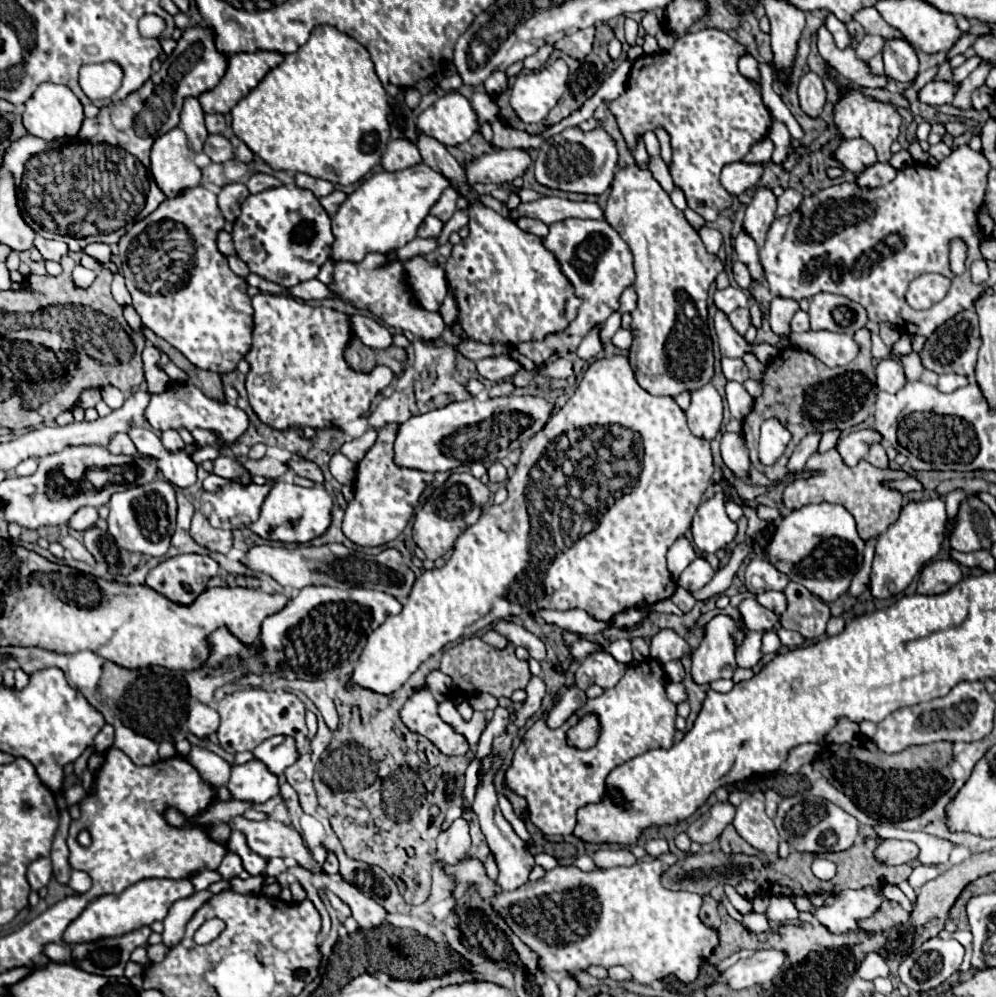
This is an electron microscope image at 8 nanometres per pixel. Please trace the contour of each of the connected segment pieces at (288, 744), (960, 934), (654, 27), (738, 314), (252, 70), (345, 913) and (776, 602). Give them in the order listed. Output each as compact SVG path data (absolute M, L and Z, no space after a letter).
M275 735L265 739L257 749L253 749L253 753L255 753L255 759L263 761L267 769L275 775L281 775L287 767L291 767L299 759L295 739L285 735Z
M943 931L939 937L953 937L953 939L957 939L963 947L971 947L971 945L973 945L973 935L971 935L969 931L955 931L955 933Z
M653 11L645 13L645 17L643 17L641 25L643 25L643 29L647 31L647 35L655 35L655 33L661 29L661 23L657 21L657 17L655 17L655 13L653 13Z
M735 309L735 311L733 311L733 313L729 313L727 317L729 317L729 321L731 321L733 329L735 329L741 337L745 337L745 333L747 333L747 329L749 329L749 325L751 325L749 309Z
M255 51L255 53L235 53L227 57L227 71L221 77L221 81L199 95L201 107L205 113L229 113L239 99L243 99L271 69L275 69L281 61L285 59L283 53L279 51Z
M325 891L325 897L327 897L327 899L329 899L329 903L333 905L333 909L337 911L339 919L345 919L345 917L349 917L349 915L351 915L351 913L349 913L349 907L347 907L347 905L345 905L345 903L335 895L335 893L327 893L327 891Z
M765 591L765 593L759 593L757 601L763 607L771 609L773 613L777 613L777 615L781 615L787 609L787 597L785 597L783 591Z

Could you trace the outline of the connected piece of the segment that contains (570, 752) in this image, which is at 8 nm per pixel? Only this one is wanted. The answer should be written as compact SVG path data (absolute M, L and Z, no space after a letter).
M645 659L635 667L629 667L617 687L607 689L597 699L587 699L585 705L571 715L571 719L577 719L589 711L595 711L599 715L599 739L597 745L587 751L569 747L563 741L563 733L569 729L571 719L555 729L555 733L551 733L543 721L537 721L523 735L521 745L513 755L513 765L505 773L505 783L517 795L523 795L527 799L531 821L543 831L543 835L571 835L577 809L589 803L599 803L605 797L609 797L619 807L627 805L623 795L613 793L605 781L615 767L631 761L635 755L647 753L651 749L669 749L673 745L673 735L677 731L677 707L667 699L665 689L667 673L663 671L661 663L657 659Z

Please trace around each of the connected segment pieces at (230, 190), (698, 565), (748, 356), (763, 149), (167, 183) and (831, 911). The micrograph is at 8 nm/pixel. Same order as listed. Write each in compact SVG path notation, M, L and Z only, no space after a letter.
M227 183L225 187L221 187L221 193L217 195L217 203L219 203L219 209L221 209L225 221L233 223L237 219L239 205L241 205L241 201L245 201L247 195L249 195L249 191L243 183Z
M697 557L697 559L695 559L695 561L681 573L681 577L679 577L679 585L693 593L693 591L699 591L701 587L705 587L705 585L711 581L713 575L715 575L713 567L711 567L705 559Z
M747 351L741 359L745 361L745 365L747 365L747 369L749 369L749 377L755 379L755 381L759 381L759 379L763 377L763 369L765 369L765 365L763 365L751 351Z
M765 137L763 141L759 141L751 147L751 151L743 157L743 163L749 163L749 165L767 163L771 159L771 153L773 153L773 143L771 143L771 139Z
M175 127L157 137L151 149L151 175L167 197L177 197L187 187L197 187L201 169L193 161L195 151L187 135Z
M859 889L859 891L841 891L837 897L835 897L835 903L831 907L823 907L823 909L815 909L807 897L795 897L793 903L799 911L811 911L815 915L815 919L819 923L823 923L831 933L843 933L843 931L849 931L849 929L859 929L857 927L857 921L863 919L863 917L869 917L879 905L881 905L881 899L883 899L883 893L875 893L873 889Z

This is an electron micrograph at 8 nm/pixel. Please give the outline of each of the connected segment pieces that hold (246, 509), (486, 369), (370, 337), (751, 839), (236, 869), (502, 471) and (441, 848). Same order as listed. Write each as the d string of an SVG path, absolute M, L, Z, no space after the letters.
M267 479L263 485L243 485L241 481L231 481L215 493L203 491L201 513L209 519L213 527L219 529L243 529L257 521L261 505L269 495L273 481Z
M503 353L503 355L493 355L493 357L485 357L475 361L479 375L483 375L489 381L503 381L511 375L515 375L521 369L521 363L517 359L513 359L511 355Z
M351 315L353 331L355 335L373 349L387 349L393 343L393 335L387 327L379 325L377 321L365 317L365 315Z
M747 797L737 807L733 827L749 845L759 849L761 853L777 855L779 833L777 833L773 821L767 817L763 801L759 801L755 797Z
M229 851L225 855L225 861L221 863L221 869L217 869L217 873L221 873L223 879L231 879L231 877L237 877L239 873L243 871L243 863L241 863L241 857L233 851Z
M497 461L497 463L493 463L493 465L487 469L487 475L489 475L489 479L491 479L493 483L503 483L503 481L507 479L507 469Z
M459 817L447 829L443 829L439 833L439 837L437 837L437 859L447 863L447 865L455 865L467 857L469 847L471 847L469 823L467 823L467 819Z

